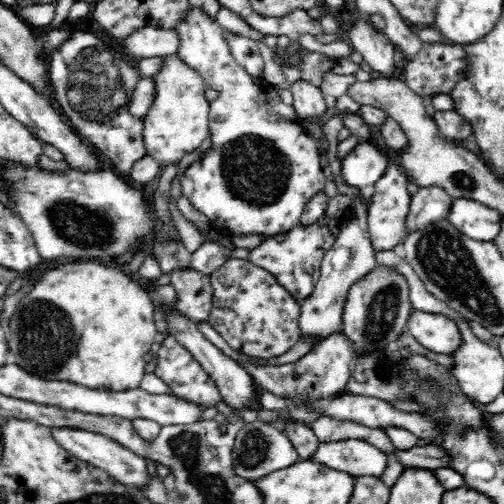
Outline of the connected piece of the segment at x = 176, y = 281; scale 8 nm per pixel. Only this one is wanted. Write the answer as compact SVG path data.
M191 268L170 273L171 284L176 289L174 308L188 320L199 324L207 321L213 307L213 290L209 276Z

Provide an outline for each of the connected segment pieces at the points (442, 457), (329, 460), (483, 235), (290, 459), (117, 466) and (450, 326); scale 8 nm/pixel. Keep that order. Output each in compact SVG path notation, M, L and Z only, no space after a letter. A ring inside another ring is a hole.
M432 443L425 446L416 445L408 450L395 448L394 453L396 453L398 461L402 461L404 468L422 468L434 471L436 468L450 466L450 455L444 451L444 448L432 445Z
M358 439L320 442L311 460L354 477L382 476L388 464L387 454L368 441Z
M463 198L453 199L447 220L461 234L484 242L493 242L499 236L503 223L502 215L496 209Z
M256 419L244 426L237 432L232 450L232 465L236 475L247 478L255 483L261 476L270 474L275 470L288 467L299 460L296 448L286 433L279 431L270 423L264 423Z
M50 427L50 429L52 429L52 437L56 439L56 442L64 450L67 450L72 456L108 472L118 483L140 490L144 490L145 487L149 486L151 482L150 471L148 471L146 459L143 456L138 456L138 454L132 452L132 450L126 448L124 445L118 444L115 440L103 434L88 432L80 428Z
M413 309L407 325L416 341L434 353L452 355L462 346L458 325L442 314Z

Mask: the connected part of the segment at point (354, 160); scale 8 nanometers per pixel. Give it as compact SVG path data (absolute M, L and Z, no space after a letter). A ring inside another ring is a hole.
M371 140L358 143L341 160L341 175L347 185L369 192L389 164L386 153Z

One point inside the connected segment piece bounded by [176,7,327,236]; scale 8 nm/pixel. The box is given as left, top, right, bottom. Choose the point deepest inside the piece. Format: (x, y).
(262, 168)

